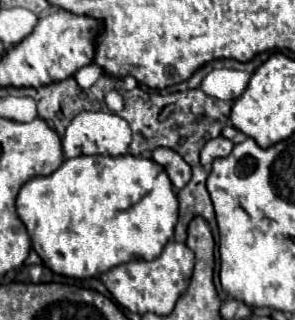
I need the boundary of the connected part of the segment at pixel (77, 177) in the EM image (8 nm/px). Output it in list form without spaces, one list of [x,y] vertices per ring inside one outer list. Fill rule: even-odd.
[[[131,153],[119,157],[81,155],[65,159],[55,173],[27,181],[17,195],[17,213],[31,237],[33,251],[53,273],[75,279],[89,279],[117,267],[119,263],[135,259],[157,259],[165,243],[173,237],[177,209],[179,203],[167,171],[163,171],[153,159],[133,157]]]

